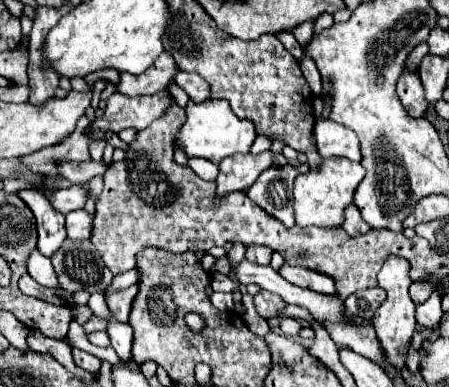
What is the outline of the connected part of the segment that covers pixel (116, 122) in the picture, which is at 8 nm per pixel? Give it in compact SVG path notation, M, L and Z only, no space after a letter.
M167 89L145 97L127 97L127 95L113 93L107 99L103 115L95 117L87 133L91 131L119 133L127 127L145 129L151 121L159 119L169 105L171 105L171 95Z

